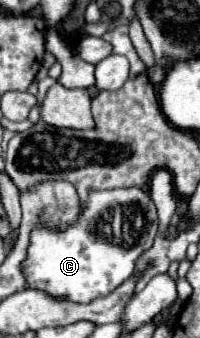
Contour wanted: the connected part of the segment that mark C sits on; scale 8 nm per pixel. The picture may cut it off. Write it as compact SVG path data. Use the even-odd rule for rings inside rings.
M118 188L104 192L90 192L88 204L80 204L82 216L76 224L72 224L66 232L52 232L46 226L38 226L32 230L28 258L24 262L24 274L28 280L28 288L38 288L48 292L50 296L66 296L72 302L90 302L96 296L104 296L128 280L134 272L136 258L148 250L158 234L158 216L156 206L146 190L140 188ZM118 210L118 236L112 230L112 222Z

